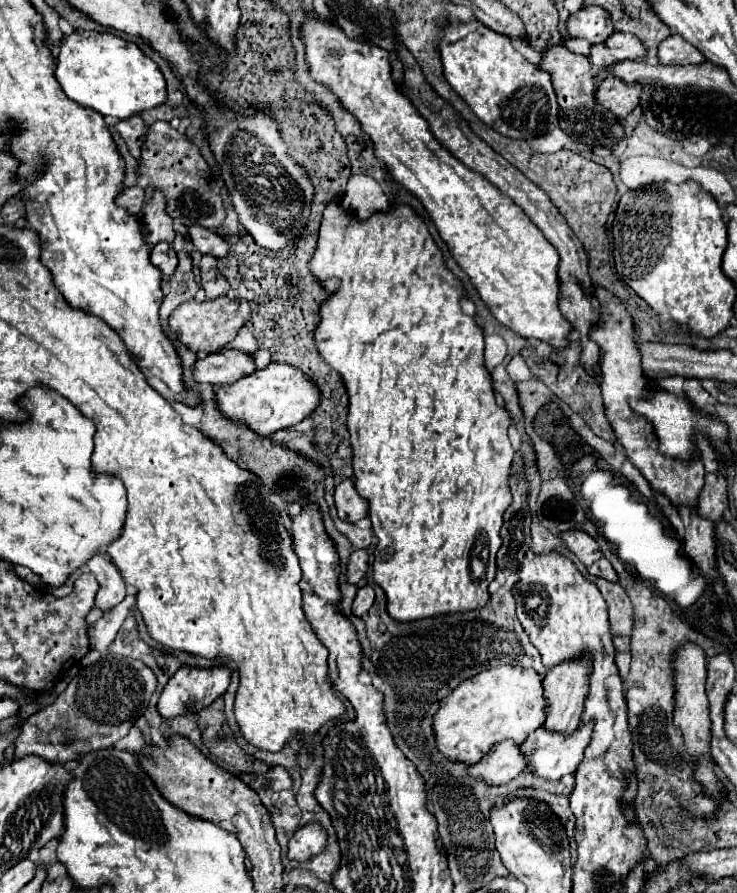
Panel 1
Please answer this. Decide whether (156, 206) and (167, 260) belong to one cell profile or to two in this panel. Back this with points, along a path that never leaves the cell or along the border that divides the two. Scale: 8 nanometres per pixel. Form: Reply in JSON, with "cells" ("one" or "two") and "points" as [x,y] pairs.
{"cells":"two","points":[[151,247],[156,246],[156,244],[160,244],[160,242],[167,242],[168,244],[173,245]]}

